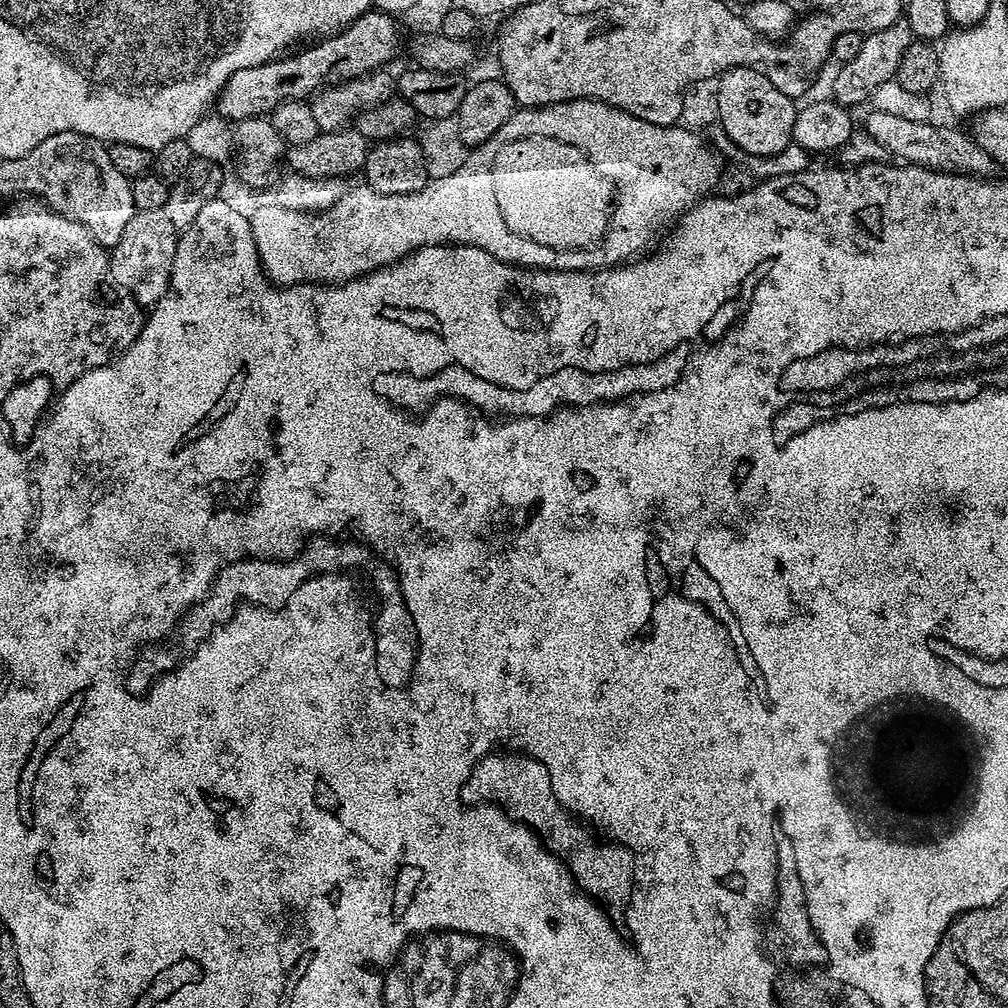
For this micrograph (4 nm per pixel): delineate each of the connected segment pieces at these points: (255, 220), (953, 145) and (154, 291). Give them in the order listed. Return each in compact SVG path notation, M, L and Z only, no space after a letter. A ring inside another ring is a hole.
M480 160L480 164L472 164L472 168L462 166L448 177L429 179L428 185L422 191L414 194L378 194L367 186L359 187L349 187L338 198L338 202L334 202L334 206L330 206L322 212L299 212L293 208L278 206L275 202L268 202L268 204L262 205L261 208L256 208L253 212L250 212L248 221L254 234L254 246L258 250L260 265L264 267L264 275L272 281L273 285L342 284L345 280L359 280L361 276L367 276L369 272L376 272L379 268L398 262L402 257L408 256L412 252L417 252L419 248L434 246L435 244L465 244L466 246L474 246L478 250L486 250L486 254L490 254L502 262L519 264L521 268L543 268L546 264L552 264L552 252L548 252L548 248L536 248L536 244L524 244L524 256L520 256L520 240L516 240L516 236L512 236L512 232L508 232L508 228L504 228L504 224L500 224L500 216L496 216L496 196L492 196L492 184L488 184L488 164L484 164L484 160Z
M875 110L869 113L866 132L884 147L889 157L915 164L918 168L933 168L935 172L977 178L993 175L994 165L990 154L986 154L986 150L982 150L982 146L978 146L978 142L967 131L939 128L936 122L910 122L910 118L897 118L895 114L882 114Z
M163 208L153 212L136 212L134 218L126 225L126 230L122 230L122 238L110 249L110 280L118 287L125 288L134 299L137 305L145 304L151 306L157 304L168 292L168 279L174 266L174 250L176 249L176 238L178 229L174 222L170 222L170 214L166 214Z

